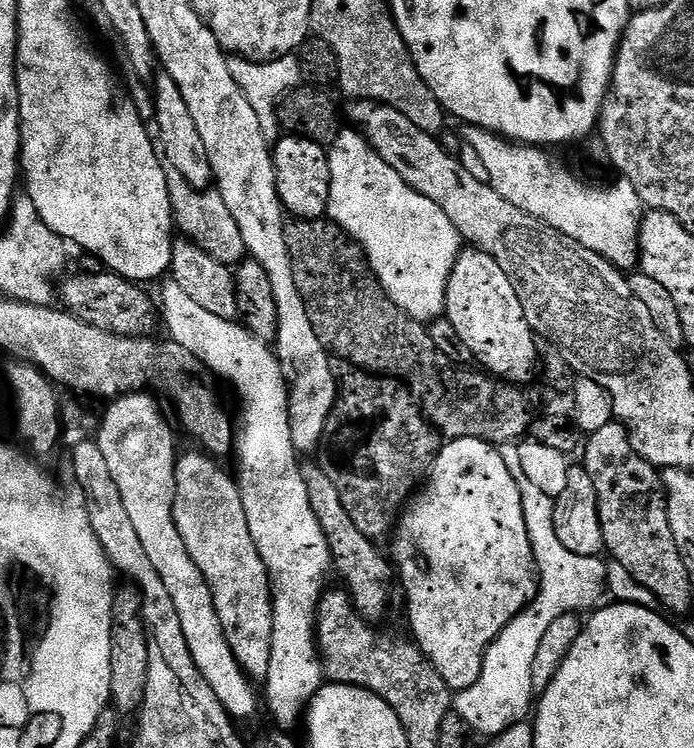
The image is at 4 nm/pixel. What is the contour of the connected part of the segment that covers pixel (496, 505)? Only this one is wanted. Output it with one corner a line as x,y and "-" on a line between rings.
478,438
447,441
441,447
440,453
436,455
436,462
430,469
430,479
427,484
428,492
422,493
423,491
421,491
411,501
410,507
398,521
398,527
394,532
394,541
396,540
396,560
394,556
394,564
397,569
400,567
400,580
404,583
405,594
408,595
408,620
412,623
413,634
411,633
411,635
414,637
414,643
423,650
424,656
436,667
438,674
442,674
442,678
447,682
448,687
459,690
474,686
474,682
478,682
478,678
482,674
482,662
486,650
492,646
496,636
503,628
523,608
528,607
535,598
538,591
536,560
532,555
530,538
526,530
526,518
523,516
522,494
519,493
519,488
515,484
514,478
511,477
510,471
507,470
506,462
503,461
499,451
493,445

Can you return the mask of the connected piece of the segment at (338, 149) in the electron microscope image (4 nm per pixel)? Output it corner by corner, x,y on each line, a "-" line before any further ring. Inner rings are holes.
341,130
336,141
327,149
330,162
327,215
353,240
359,242
378,282
407,316
421,322
441,319
444,316
450,274
462,251
460,231
456,229
454,222
450,222
450,218
446,218
441,208
430,202
430,198
411,188
402,174
398,174
394,166
390,166
374,151
359,131
351,131

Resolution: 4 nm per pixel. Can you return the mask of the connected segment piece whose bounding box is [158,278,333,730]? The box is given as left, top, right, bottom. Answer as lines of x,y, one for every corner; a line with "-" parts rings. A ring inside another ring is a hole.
171,278
165,279
160,284
161,296
158,301
158,307
164,311
164,324
168,327
167,335
174,342
178,342
178,346
186,346
186,350
190,350
190,354
194,354
194,358
198,358
205,364
208,371
215,374
221,381
224,380
228,384
233,384
236,387
236,392
240,395
240,400
244,403
244,413
241,414
240,420
238,416
238,431
234,436
234,461
236,460
236,468
240,471
238,475
238,483
240,485
240,497
242,498
242,506
246,510
246,522
250,526
250,538
254,538
254,546
258,550
258,554
262,558
262,562
268,571
268,583
272,585
272,645
270,646
270,670
268,671
268,679
266,687
268,687
268,712
272,715
272,720
277,729
292,730
296,723
301,723
302,717
305,715
306,709
312,703
312,699
316,697
316,691
325,683
326,677
320,659
320,650
316,643
316,609
320,606
320,598
326,591
324,579
333,571
332,555
328,549
326,542
326,534
322,534
322,526
318,522
318,518
314,516
314,506
310,506
310,494
306,494
306,482
300,473
300,464
298,463
298,453
294,442
292,441
292,431
290,430
290,418
288,417
288,394
289,387
287,380
284,379
284,371
280,365
280,359
277,358
275,351
265,341
258,339
252,335
243,323
235,322
220,318
215,314
210,314
204,307
198,306
193,299
186,296
185,291
178,286

